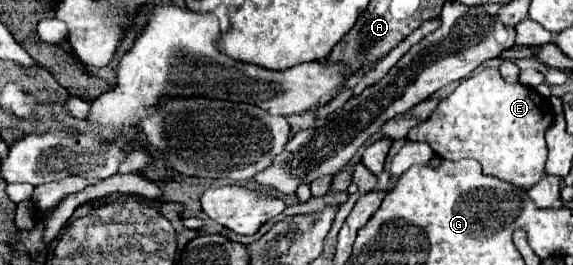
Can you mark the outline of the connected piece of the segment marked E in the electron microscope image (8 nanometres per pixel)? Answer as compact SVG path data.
M480 69L460 81L456 91L440 101L428 121L408 133L408 141L424 141L440 159L476 159L484 175L502 179L522 189L530 189L544 173L546 141L544 133L554 123L550 101L522 83L506 83L498 69Z

